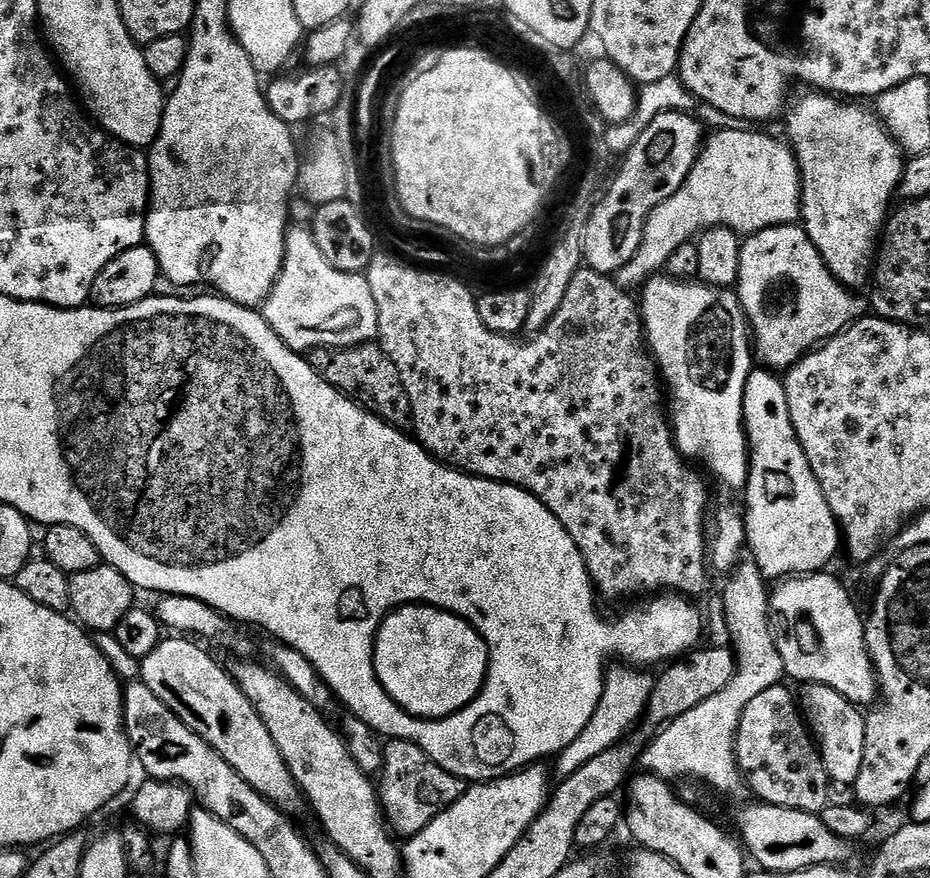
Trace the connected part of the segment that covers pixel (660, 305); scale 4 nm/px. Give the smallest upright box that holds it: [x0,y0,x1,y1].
[638,274,754,489]

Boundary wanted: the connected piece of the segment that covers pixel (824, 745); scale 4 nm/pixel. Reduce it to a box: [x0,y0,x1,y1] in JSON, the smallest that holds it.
[798,684,866,785]

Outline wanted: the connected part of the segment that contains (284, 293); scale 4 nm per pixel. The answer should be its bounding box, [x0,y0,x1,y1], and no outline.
[262,227,378,353]

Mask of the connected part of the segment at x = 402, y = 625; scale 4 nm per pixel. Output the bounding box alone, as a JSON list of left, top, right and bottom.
[373,604,488,719]

